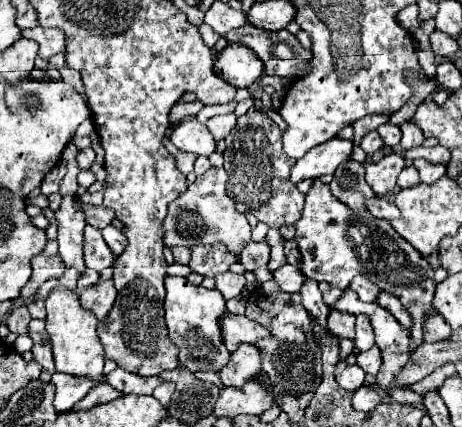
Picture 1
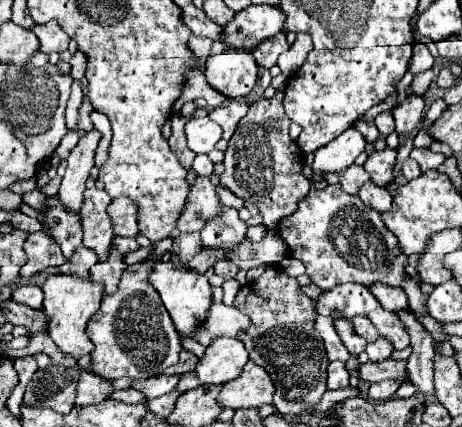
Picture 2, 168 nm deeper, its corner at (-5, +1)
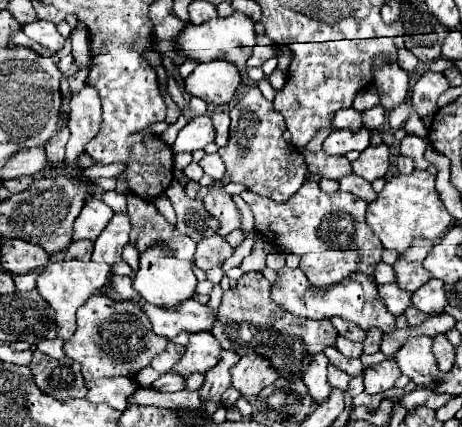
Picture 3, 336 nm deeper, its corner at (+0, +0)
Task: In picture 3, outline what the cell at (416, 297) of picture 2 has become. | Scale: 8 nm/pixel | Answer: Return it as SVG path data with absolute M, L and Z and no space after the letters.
M380 262L380 266L376 266L374 278L376 278L378 284L390 284L390 282L396 282L394 268L392 268L390 264L384 264L384 262Z

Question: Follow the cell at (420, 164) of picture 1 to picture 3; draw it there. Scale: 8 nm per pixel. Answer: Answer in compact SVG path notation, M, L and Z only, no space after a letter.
M406 136L400 144L400 152L402 156L408 156L414 160L416 168L428 168L428 160L424 158L424 152L428 148L428 142L424 142L418 136Z

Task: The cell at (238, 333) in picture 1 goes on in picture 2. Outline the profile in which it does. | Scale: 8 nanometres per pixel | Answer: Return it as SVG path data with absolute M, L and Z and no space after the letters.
M223 303L211 305L205 321L193 331L193 339L201 345L209 345L217 337L237 337L239 331L249 327L249 317L245 317L239 309L227 307Z

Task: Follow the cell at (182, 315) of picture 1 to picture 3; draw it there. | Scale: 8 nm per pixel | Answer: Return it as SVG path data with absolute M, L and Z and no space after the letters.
M154 244L148 252L140 254L140 268L134 276L134 290L146 302L160 306L160 308L166 308L166 310L174 310L182 302L190 300L196 294L196 284L198 284L198 278L192 272L190 260L176 260L168 246Z

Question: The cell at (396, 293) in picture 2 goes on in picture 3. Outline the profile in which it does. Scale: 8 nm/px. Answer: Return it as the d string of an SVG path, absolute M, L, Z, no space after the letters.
M382 284L382 286L378 286L378 296L386 304L388 312L394 314L394 316L404 314L404 310L410 306L410 298L412 298L410 292L398 288L396 284Z

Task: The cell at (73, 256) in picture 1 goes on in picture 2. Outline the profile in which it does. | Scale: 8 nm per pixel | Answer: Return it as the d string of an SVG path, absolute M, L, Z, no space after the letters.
M91 129L79 139L79 143L69 153L69 159L67 159L69 165L61 179L59 199L71 213L79 213L79 209L83 205L85 181L93 167L95 149L97 149L99 141L101 141L101 133L97 129Z

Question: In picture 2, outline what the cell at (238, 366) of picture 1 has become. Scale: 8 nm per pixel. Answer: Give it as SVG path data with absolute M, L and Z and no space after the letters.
M217 337L213 345L209 345L197 361L195 371L181 375L181 381L177 385L179 391L189 391L199 385L221 385L241 375L243 365L249 361L249 353L245 351L245 345L239 339L229 337Z

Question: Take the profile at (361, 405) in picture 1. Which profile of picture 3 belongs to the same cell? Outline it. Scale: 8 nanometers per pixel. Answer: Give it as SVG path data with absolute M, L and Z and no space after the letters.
M384 360L376 366L370 366L364 376L366 394L384 394L394 386L394 382L400 378L400 368L394 360Z

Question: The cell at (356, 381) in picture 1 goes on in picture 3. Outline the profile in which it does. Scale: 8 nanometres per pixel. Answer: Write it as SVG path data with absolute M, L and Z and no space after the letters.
M316 354L310 362L310 368L304 372L304 384L316 404L324 402L332 392L332 386L328 384L326 378L326 368L328 368L328 358L324 354Z

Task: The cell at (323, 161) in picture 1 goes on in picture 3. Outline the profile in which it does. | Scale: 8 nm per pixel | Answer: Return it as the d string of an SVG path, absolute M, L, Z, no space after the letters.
M332 130L330 136L324 140L322 150L328 156L344 156L350 150L358 150L362 152L364 148L370 146L370 130L358 130L358 132L350 132L350 130Z

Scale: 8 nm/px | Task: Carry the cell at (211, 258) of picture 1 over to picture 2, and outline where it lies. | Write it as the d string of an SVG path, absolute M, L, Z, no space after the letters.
M223 207L221 213L209 219L205 223L205 229L201 229L201 241L203 241L203 247L215 245L215 247L231 249L245 239L245 231L247 231L247 225L245 221L239 219L237 209Z

